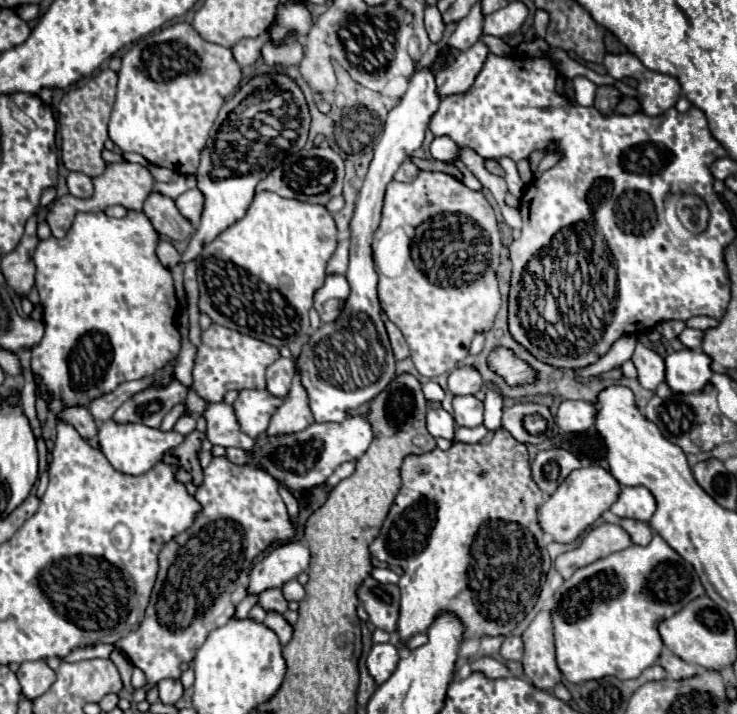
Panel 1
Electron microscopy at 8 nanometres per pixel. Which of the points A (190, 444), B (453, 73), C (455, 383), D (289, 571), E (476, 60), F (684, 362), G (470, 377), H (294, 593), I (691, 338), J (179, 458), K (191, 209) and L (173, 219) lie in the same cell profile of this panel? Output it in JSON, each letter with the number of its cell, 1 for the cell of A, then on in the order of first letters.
{"A":1,"B":2,"C":3,"D":4,"E":2,"F":5,"G":3,"H":6,"I":7,"J":1,"K":8,"L":9}

